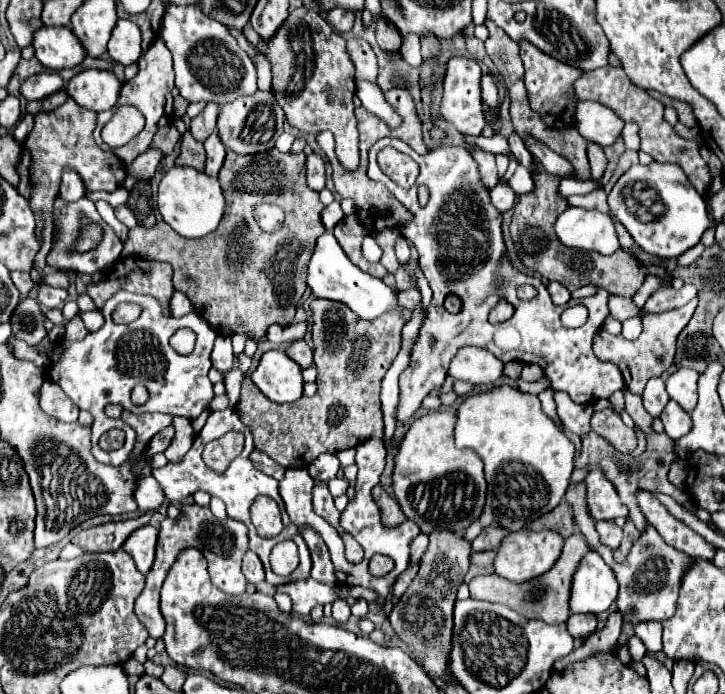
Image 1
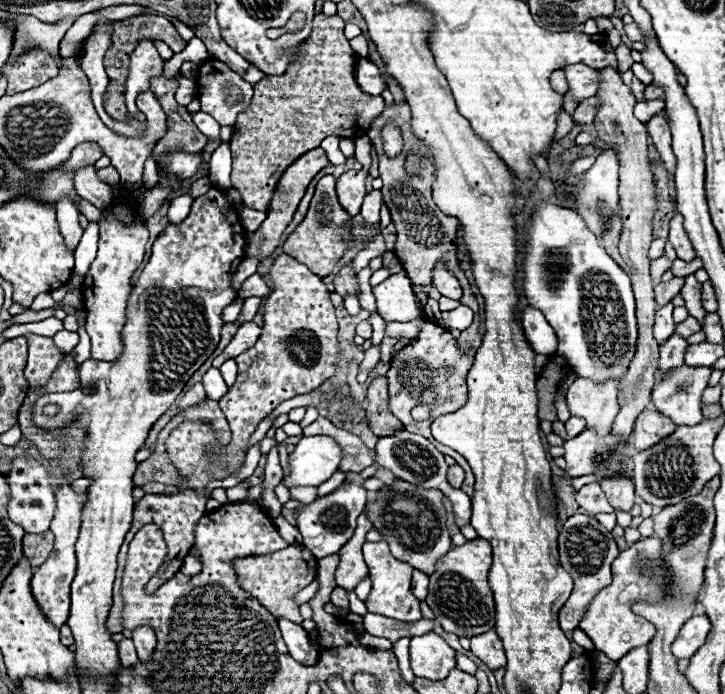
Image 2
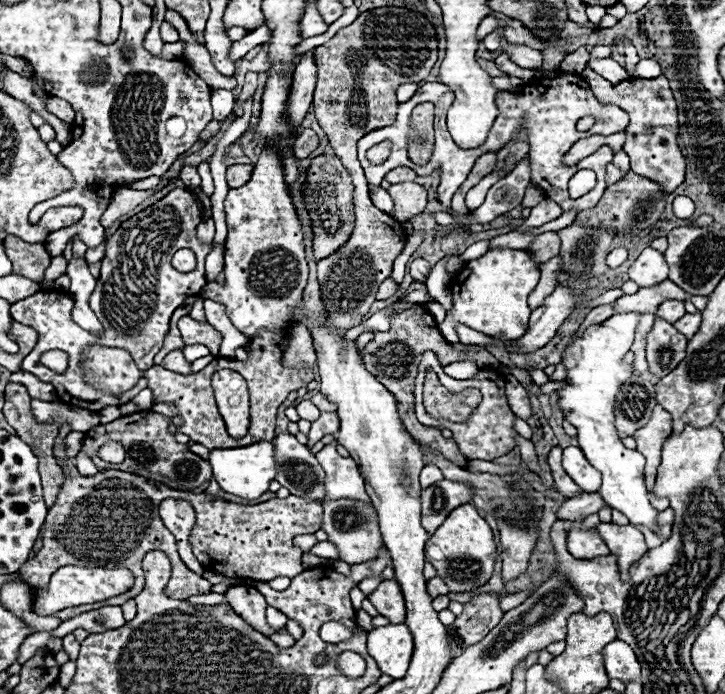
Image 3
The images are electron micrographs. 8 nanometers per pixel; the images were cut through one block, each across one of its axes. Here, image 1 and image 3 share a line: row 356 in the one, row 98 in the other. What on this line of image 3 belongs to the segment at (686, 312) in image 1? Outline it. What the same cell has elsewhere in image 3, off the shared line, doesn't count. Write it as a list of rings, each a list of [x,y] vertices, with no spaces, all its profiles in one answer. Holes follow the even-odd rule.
[[[586,68],[582,76],[588,80],[592,92],[600,102],[612,102],[618,104],[622,110],[630,114],[630,124],[626,128],[626,144],[624,152],[630,156],[632,170],[640,176],[652,178],[654,182],[660,182],[664,190],[670,194],[674,188],[678,188],[684,182],[684,156],[680,152],[680,146],[676,142],[678,136],[678,114],[676,114],[676,100],[672,96],[672,90],[668,86],[668,80],[664,76],[652,78],[652,80],[640,80],[640,78],[628,78],[616,86],[612,86],[608,80],[598,76],[594,70]]]

